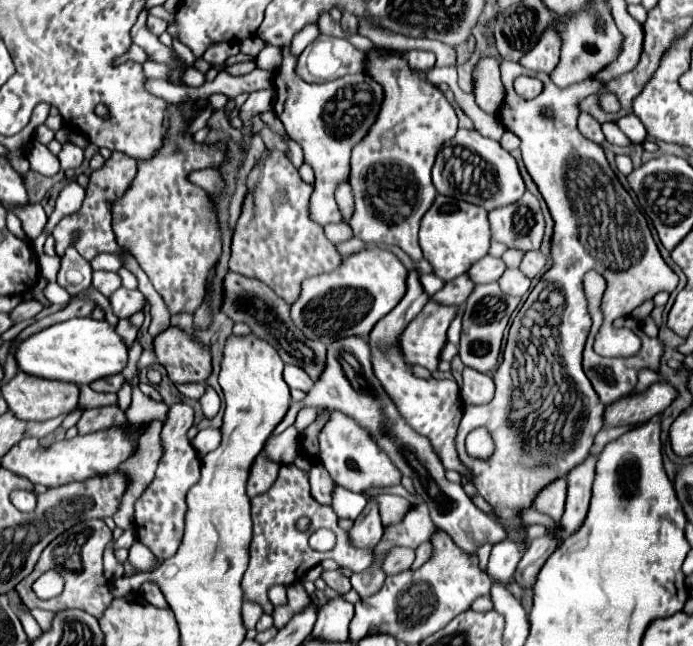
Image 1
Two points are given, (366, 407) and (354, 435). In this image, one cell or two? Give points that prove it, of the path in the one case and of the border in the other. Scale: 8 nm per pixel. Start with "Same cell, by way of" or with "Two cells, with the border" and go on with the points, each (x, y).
Two cells, with the border (329, 410), (340, 411), (340, 413), (348, 415), (356, 423), (368, 429), (376, 440), (377, 446), (382, 451), (385, 451), (388, 457)

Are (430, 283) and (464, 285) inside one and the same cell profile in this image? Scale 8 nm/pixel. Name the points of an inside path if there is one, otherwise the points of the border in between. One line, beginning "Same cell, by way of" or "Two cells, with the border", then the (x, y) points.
Two cells, with the border (432, 298), (438, 291), (440, 291), (440, 289), (445, 284)

